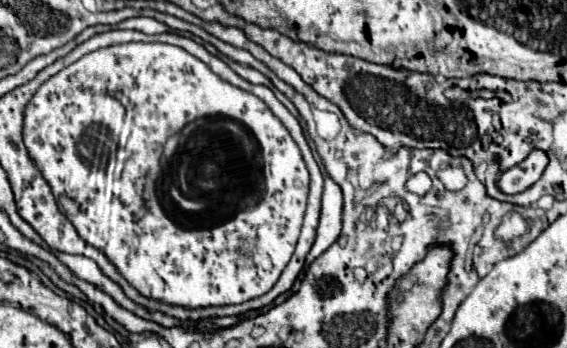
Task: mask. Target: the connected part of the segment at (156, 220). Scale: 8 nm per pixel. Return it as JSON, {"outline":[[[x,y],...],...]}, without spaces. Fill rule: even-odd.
{"outline":[[[130,42],[130,44],[120,44],[120,46],[108,46],[108,48],[102,48],[102,50],[96,50],[96,52],[90,52],[86,54],[84,58],[80,58],[78,62],[74,62],[72,66],[60,70],[56,76],[52,76],[48,82],[44,82],[38,92],[34,94],[34,98],[30,100],[30,104],[26,106],[26,112],[24,112],[24,144],[28,148],[28,154],[30,158],[34,160],[34,164],[40,168],[42,176],[46,178],[46,182],[50,184],[54,196],[58,198],[58,202],[70,202],[68,196],[72,199],[70,202],[70,208],[66,210],[66,216],[68,220],[74,224],[74,228],[78,230],[78,234],[88,242],[92,244],[94,248],[102,250],[110,262],[122,272],[122,276],[144,296],[152,296],[156,300],[162,300],[162,302],[168,302],[168,304],[178,304],[178,306],[186,306],[186,308],[198,308],[198,306],[222,306],[222,304],[240,304],[240,302],[246,302],[250,298],[258,298],[262,294],[266,294],[274,282],[278,280],[278,276],[282,274],[282,270],[286,268],[286,264],[290,262],[292,254],[294,254],[294,246],[296,246],[296,240],[298,240],[298,234],[300,234],[300,226],[302,226],[302,216],[304,216],[304,210],[306,210],[306,198],[308,198],[308,170],[304,166],[304,160],[302,160],[302,154],[296,146],[296,142],[290,138],[288,130],[284,128],[284,124],[268,110],[268,106],[256,98],[254,94],[250,92],[244,92],[224,80],[220,80],[204,62],[200,62],[196,56],[188,54],[186,50],[178,48],[178,46],[170,46],[170,44],[142,44],[142,42]],[[204,116],[228,116],[232,120],[238,120],[240,124],[244,124],[256,138],[258,142],[258,148],[260,148],[260,158],[262,158],[262,174],[264,174],[264,194],[260,198],[260,202],[250,208],[250,210],[242,210],[238,212],[232,220],[224,222],[224,224],[218,224],[214,228],[206,228],[206,230],[186,230],[186,228],[180,228],[176,222],[172,222],[158,198],[156,198],[156,192],[154,192],[154,186],[156,186],[157,179],[162,174],[161,160],[162,152],[164,148],[164,142],[178,134],[186,124],[190,124],[192,120],[196,118],[204,118]],[[72,150],[76,150],[76,154],[80,154],[80,158],[72,158]]]}

